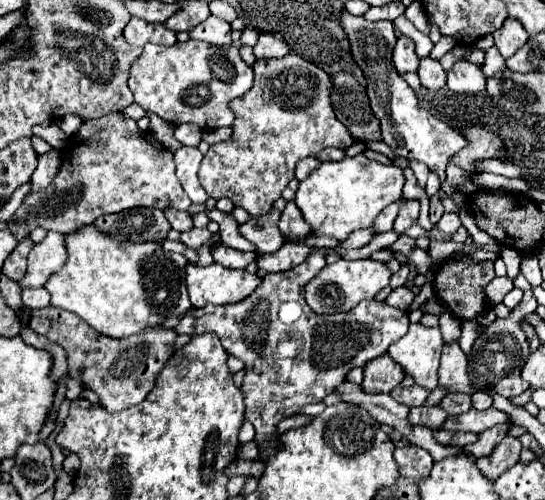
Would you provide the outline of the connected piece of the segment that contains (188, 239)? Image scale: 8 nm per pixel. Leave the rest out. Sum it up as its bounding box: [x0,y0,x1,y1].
[180,227,220,251]

